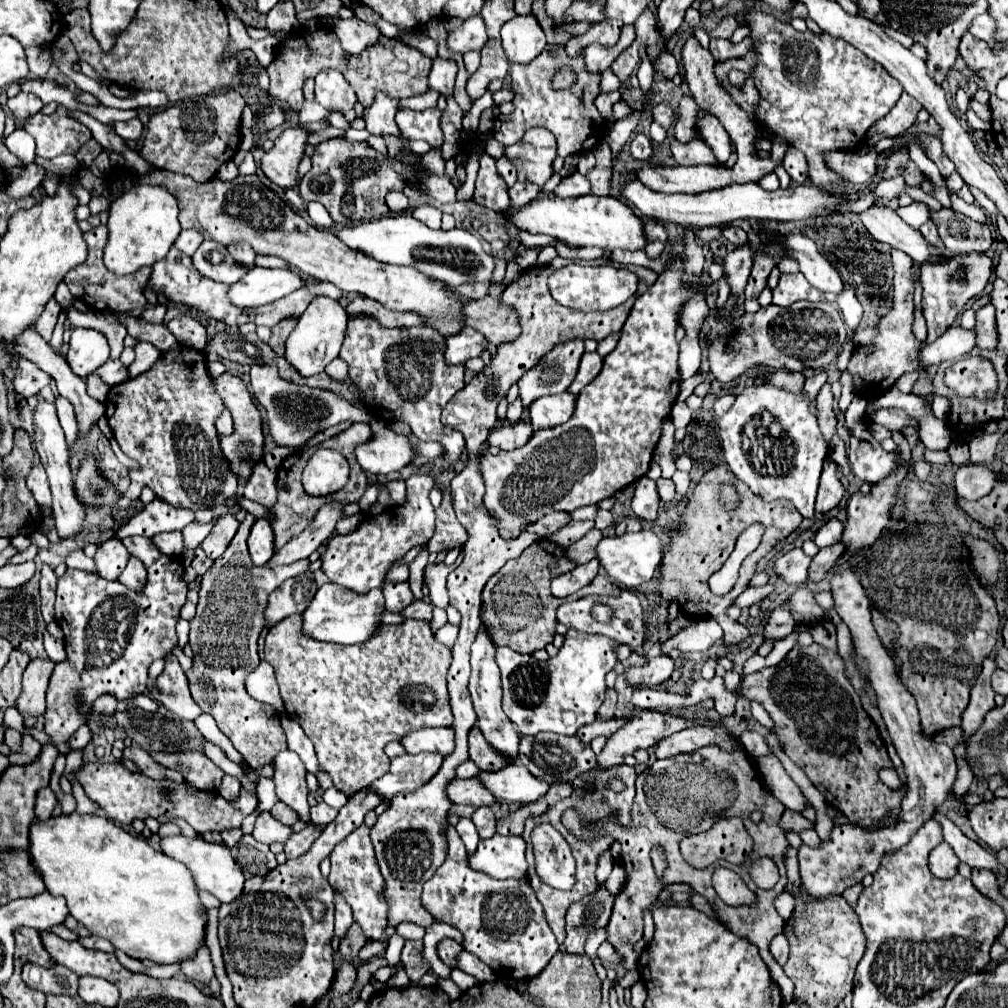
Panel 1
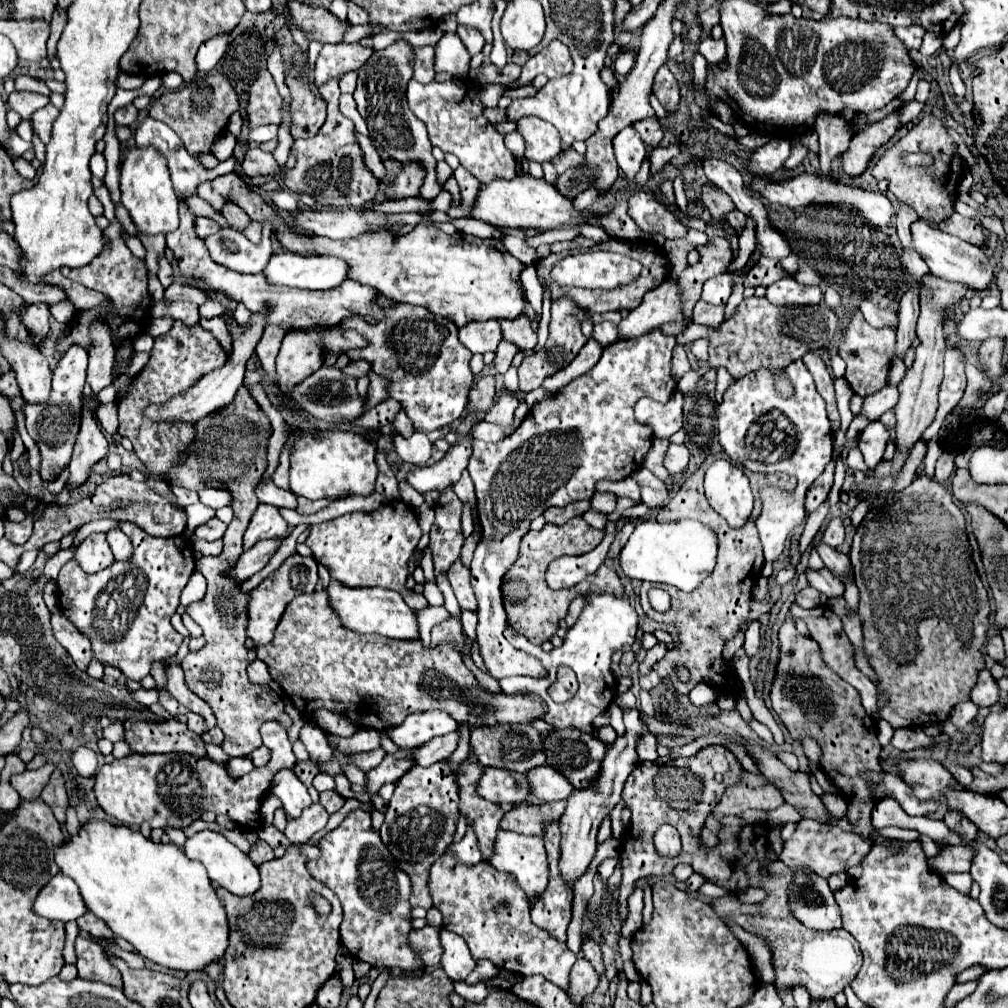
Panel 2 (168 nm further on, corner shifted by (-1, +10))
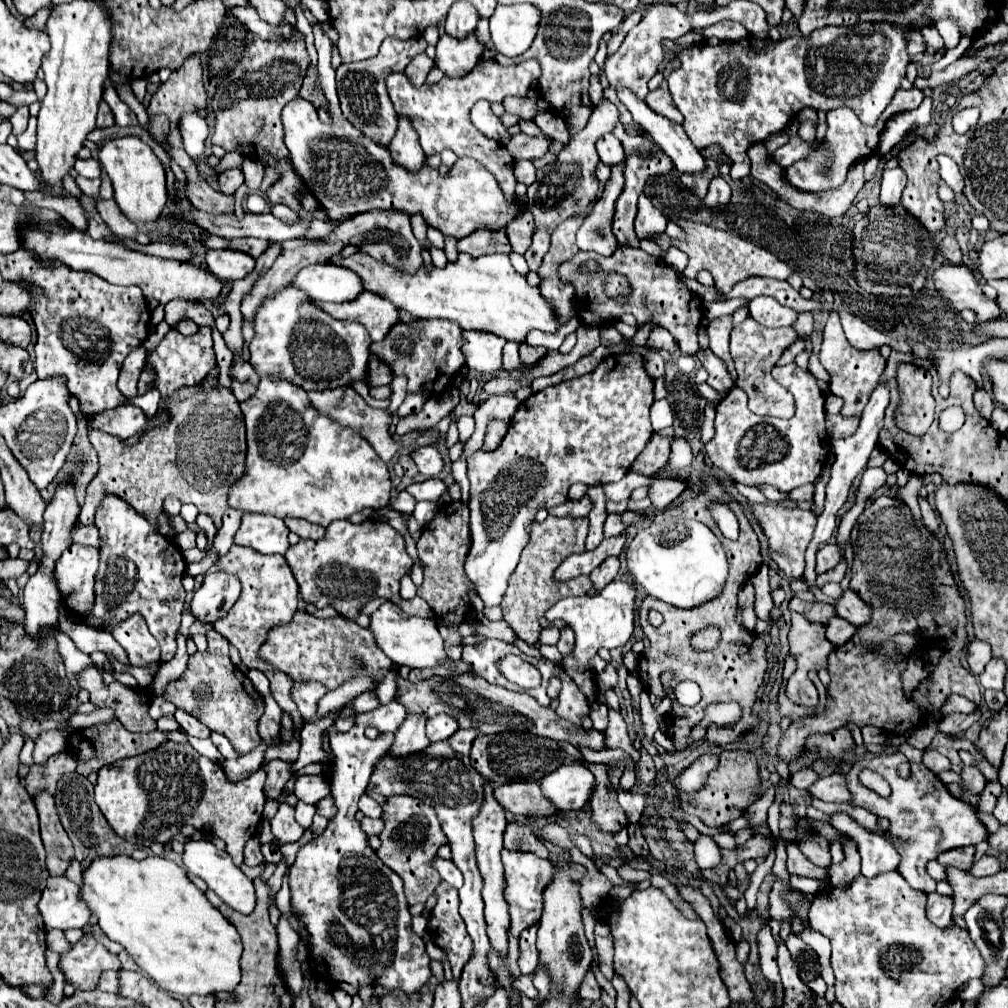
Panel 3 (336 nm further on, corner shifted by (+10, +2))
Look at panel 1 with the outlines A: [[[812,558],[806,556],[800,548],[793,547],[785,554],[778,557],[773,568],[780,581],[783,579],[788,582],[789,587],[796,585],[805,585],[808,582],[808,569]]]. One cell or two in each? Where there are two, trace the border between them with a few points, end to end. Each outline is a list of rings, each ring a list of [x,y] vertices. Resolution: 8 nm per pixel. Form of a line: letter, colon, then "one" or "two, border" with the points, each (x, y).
A: one

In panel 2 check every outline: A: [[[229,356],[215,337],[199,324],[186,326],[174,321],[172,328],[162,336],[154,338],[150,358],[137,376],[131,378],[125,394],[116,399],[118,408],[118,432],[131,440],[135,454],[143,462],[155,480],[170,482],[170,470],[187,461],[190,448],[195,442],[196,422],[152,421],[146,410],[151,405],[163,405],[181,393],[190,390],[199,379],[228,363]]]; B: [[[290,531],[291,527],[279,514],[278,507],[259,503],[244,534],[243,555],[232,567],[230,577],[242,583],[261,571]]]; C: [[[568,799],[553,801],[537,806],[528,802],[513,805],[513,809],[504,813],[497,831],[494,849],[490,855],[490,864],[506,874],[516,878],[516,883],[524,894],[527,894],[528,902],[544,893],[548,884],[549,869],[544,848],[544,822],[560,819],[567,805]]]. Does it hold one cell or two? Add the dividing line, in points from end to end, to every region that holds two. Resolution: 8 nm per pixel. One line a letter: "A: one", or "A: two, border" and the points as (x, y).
A: one
B: two, border (284, 537), (278, 536), (275, 539), (257, 541), (244, 551)
C: two, border (500, 829), (521, 833), (542, 837)

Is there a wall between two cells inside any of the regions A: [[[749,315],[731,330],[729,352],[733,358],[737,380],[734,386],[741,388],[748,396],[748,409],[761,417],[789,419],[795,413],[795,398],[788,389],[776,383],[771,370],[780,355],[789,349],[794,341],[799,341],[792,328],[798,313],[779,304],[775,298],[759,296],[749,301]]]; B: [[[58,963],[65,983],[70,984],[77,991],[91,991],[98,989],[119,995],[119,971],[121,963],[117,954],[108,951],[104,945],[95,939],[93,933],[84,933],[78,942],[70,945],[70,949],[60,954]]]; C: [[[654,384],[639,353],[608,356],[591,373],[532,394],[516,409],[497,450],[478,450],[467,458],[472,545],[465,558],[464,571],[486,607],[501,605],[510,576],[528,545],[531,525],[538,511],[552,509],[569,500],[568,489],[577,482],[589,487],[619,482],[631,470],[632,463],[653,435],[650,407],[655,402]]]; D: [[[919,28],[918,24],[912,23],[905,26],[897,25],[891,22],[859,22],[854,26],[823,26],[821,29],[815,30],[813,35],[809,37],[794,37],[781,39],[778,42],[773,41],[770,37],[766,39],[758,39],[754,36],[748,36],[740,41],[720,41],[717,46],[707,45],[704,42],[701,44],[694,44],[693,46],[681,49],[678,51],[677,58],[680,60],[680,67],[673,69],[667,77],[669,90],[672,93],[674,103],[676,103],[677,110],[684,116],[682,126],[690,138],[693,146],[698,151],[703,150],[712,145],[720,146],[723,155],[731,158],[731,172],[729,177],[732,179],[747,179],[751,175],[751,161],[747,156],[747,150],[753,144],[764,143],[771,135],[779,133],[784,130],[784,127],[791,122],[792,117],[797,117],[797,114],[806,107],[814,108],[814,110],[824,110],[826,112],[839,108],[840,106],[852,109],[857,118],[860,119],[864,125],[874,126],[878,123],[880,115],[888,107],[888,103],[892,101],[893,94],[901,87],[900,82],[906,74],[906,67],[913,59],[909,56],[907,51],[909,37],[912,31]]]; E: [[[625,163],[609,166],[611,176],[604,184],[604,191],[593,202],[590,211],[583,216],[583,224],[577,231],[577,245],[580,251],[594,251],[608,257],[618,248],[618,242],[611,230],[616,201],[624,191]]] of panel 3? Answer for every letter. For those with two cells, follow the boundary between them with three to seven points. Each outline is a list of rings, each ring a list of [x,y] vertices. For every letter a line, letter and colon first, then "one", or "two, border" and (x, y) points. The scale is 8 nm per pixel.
A: two, border (749, 314), (754, 320), (767, 327), (787, 325), (791, 327)
B: two, border (118, 971), (106, 970), (98, 978), (97, 988)
C: one
D: one
E: one

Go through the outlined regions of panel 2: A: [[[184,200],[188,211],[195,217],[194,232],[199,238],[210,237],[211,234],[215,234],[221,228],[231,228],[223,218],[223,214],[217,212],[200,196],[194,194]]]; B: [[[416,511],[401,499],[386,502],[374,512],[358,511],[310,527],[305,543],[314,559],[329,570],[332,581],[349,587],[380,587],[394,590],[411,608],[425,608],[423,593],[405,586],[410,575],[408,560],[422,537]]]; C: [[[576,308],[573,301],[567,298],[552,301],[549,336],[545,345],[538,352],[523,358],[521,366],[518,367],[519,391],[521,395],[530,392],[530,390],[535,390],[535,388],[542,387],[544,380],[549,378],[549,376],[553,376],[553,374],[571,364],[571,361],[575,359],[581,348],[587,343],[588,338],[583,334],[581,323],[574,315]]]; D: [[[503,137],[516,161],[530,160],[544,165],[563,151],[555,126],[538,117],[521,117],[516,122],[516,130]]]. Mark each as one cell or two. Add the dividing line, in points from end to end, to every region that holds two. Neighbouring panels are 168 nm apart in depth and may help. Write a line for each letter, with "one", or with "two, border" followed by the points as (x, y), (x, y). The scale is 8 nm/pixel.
A: two, border (195, 217), (198, 215), (210, 217), (221, 227)
B: one
C: one
D: two, border (516, 130), (524, 141), (524, 159)

